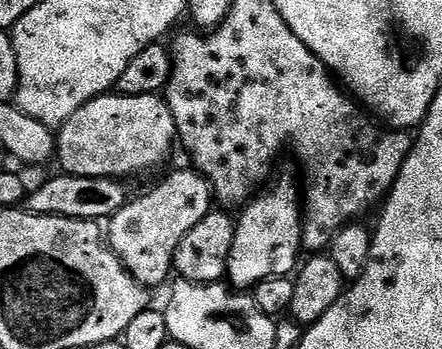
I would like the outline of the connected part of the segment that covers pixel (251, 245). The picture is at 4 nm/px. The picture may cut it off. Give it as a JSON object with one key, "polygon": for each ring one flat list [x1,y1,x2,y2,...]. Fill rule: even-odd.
{"polygon":[[278,184,271,192,265,192,255,195,250,203,241,209,236,220,232,254,228,258,226,271,229,283,238,290,253,289,254,285,259,284,261,280,267,280,273,276,290,276,300,264,298,252,303,251,302,217,304,212,300,207,299,199,298,202,296,200,296,192,290,184]]}

